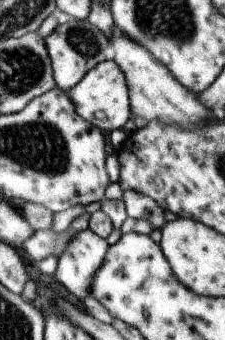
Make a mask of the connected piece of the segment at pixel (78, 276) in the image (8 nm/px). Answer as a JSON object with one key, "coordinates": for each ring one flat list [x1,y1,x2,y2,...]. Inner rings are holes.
{"coordinates":[[89,228,74,237,67,251,59,258,56,277,57,281,64,286,68,293,73,294,80,301,91,296,93,282,97,272,105,266,106,255,109,254,111,246,108,241,94,233]]}

